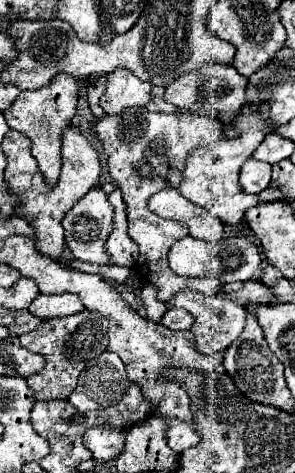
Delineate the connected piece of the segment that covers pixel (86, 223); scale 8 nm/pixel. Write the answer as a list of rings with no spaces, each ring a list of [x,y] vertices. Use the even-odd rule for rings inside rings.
[[[93,187],[83,199],[63,217],[63,229],[67,247],[71,249],[73,257],[87,263],[97,265],[111,265],[111,257],[105,251],[105,241],[113,231],[113,207],[107,201],[107,195],[101,187]]]

